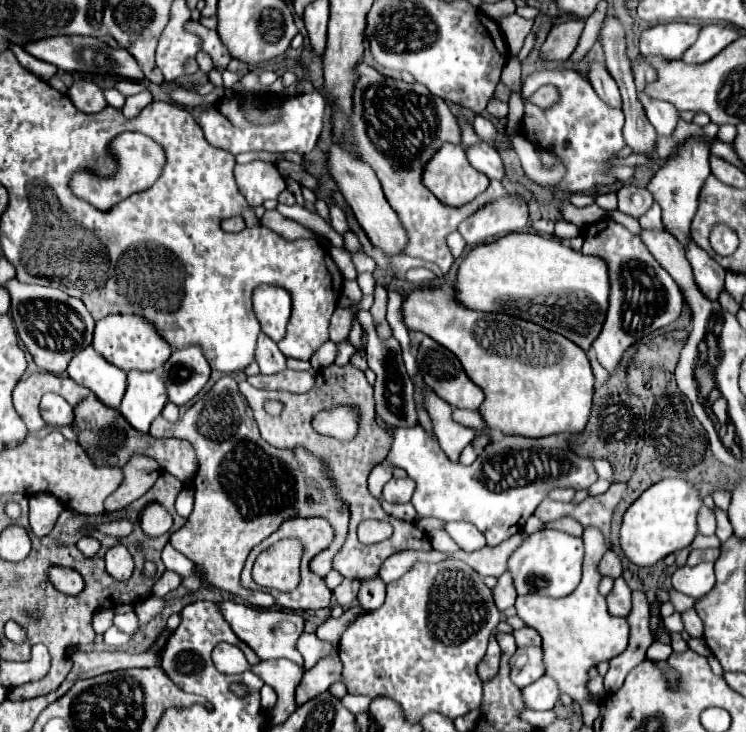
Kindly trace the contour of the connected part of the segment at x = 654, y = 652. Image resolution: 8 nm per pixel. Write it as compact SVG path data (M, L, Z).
M655 640L655 642L649 646L649 650L647 650L647 658L649 658L649 660L667 660L671 652L673 652L671 646L661 644L661 642Z

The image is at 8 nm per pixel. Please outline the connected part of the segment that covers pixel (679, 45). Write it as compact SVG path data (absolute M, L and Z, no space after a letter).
M669 22L647 28L641 34L639 50L643 56L661 56L663 60L679 60L681 54L697 40L699 24Z

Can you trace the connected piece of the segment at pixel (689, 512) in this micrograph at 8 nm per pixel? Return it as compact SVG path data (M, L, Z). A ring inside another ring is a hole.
M665 478L653 484L629 506L629 510L623 516L621 526L623 552L637 566L653 566L665 556L687 548L699 534L697 514L701 506L703 506L701 492L681 478Z

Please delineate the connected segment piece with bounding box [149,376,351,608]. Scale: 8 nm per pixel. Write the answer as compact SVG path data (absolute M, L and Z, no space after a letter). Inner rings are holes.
M223 376L213 384L213 388L197 402L209 402L209 404L195 404L191 406L181 420L177 422L167 421L162 415L158 416L151 424L149 434L155 438L175 437L185 438L193 444L197 458L199 458L199 472L193 478L195 488L195 508L187 520L187 526L171 534L171 546L179 552L183 552L191 562L201 566L201 572L205 574L205 580L213 588L241 596L243 600L251 602L251 606L259 608L273 608L277 606L277 600L267 592L253 592L249 588L243 588L239 584L239 576L243 570L243 564L251 552L251 548L259 542L263 542L267 536L273 534L285 520L295 516L321 516L331 522L335 528L335 540L333 544L317 554L317 558L309 564L311 571L324 578L329 570L333 570L333 558L343 548L347 530L349 530L349 506L345 502L339 502L337 496L337 484L329 476L329 466L315 454L311 454L307 448L297 446L291 450L281 450L271 444L267 444L257 424L253 422L253 414L249 412L249 406L245 398L239 394L237 382L231 376Z

